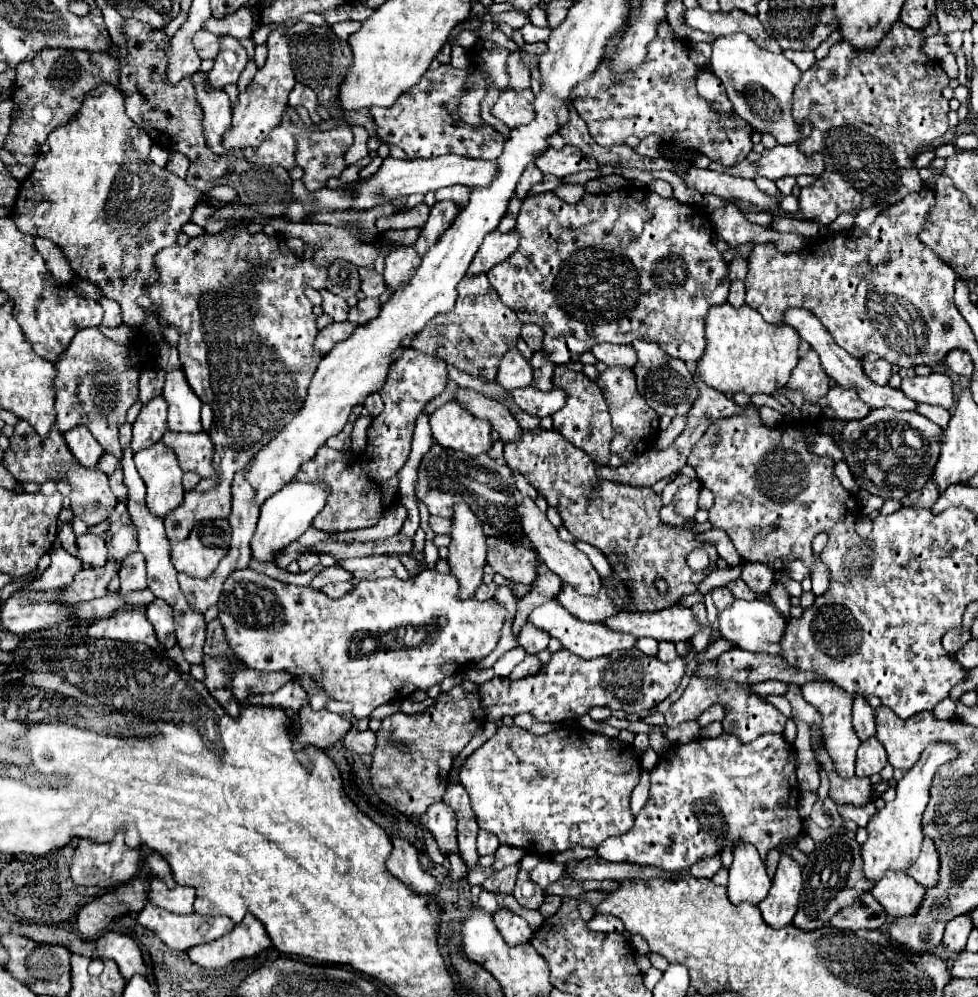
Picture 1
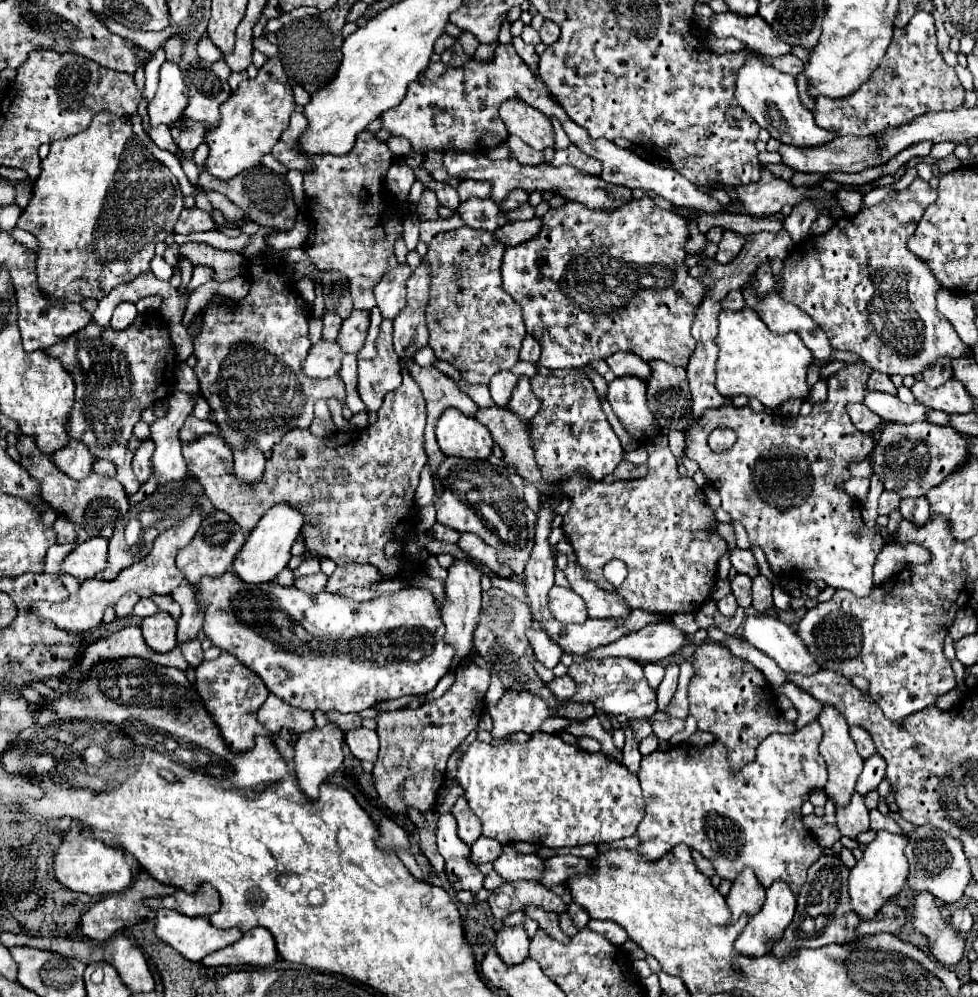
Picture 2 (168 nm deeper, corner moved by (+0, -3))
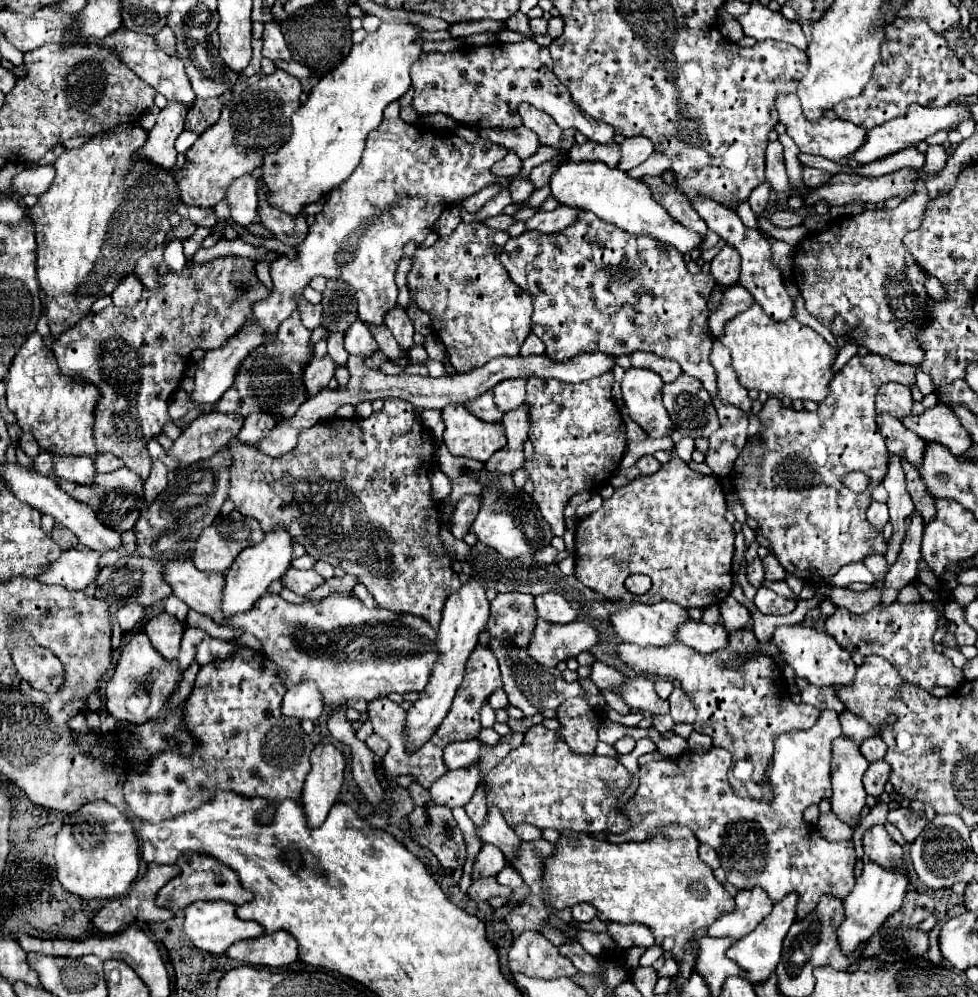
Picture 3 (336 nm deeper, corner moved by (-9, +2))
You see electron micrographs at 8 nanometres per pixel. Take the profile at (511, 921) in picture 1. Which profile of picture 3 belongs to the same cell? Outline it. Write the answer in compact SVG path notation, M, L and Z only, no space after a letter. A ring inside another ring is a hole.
M525 931L515 937L509 949L509 969L513 973L525 973L527 977L539 979L579 975L573 963L563 957L549 939L535 931Z

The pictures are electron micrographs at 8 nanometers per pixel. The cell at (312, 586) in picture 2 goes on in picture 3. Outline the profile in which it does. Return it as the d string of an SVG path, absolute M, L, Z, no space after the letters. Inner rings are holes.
M289 567L285 571L285 575L281 577L283 587L291 589L297 595L307 595L311 589L315 589L317 585L321 585L325 579L321 575L317 575L315 571L299 571L295 567Z

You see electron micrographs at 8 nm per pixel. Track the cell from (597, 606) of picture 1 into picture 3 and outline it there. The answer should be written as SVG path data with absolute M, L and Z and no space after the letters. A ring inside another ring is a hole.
M545 593L545 595L535 597L535 611L537 611L537 619L559 623L559 625L571 623L577 617L577 613L559 593Z

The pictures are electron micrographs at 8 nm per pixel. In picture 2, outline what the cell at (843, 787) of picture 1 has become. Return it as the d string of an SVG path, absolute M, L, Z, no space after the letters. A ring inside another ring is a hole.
M854 792L854 796L850 798L850 804L836 808L836 818L838 818L836 826L848 838L856 838L856 834L866 832L870 826L870 820L868 820L868 808L864 804L864 796Z

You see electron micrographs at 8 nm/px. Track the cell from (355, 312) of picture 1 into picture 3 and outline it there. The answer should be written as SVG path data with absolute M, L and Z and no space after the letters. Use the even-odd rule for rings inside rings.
M357 319L345 333L345 349L349 355L359 355L361 359L367 359L379 349L379 345L375 343L375 339L369 333L369 329L365 327L365 323Z

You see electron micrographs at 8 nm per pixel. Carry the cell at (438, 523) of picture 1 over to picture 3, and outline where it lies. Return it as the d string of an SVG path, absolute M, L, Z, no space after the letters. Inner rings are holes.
M466 494L459 499L451 519L451 533L455 535L455 539L463 539L469 533L469 527L477 517L479 507L481 507L479 496Z

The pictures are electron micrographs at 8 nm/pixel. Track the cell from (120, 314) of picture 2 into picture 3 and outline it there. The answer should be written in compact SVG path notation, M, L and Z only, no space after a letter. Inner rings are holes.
M127 275L127 279L123 279L123 283L119 283L119 287L111 293L113 305L117 307L135 305L141 299L141 293L143 293L141 281L135 275Z

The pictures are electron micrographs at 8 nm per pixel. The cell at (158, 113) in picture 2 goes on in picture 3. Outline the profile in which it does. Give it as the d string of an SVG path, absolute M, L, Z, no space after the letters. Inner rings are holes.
M169 103L157 117L155 127L149 131L145 145L135 153L139 159L157 165L161 169L173 171L177 161L175 139L185 129L187 107L183 103Z

